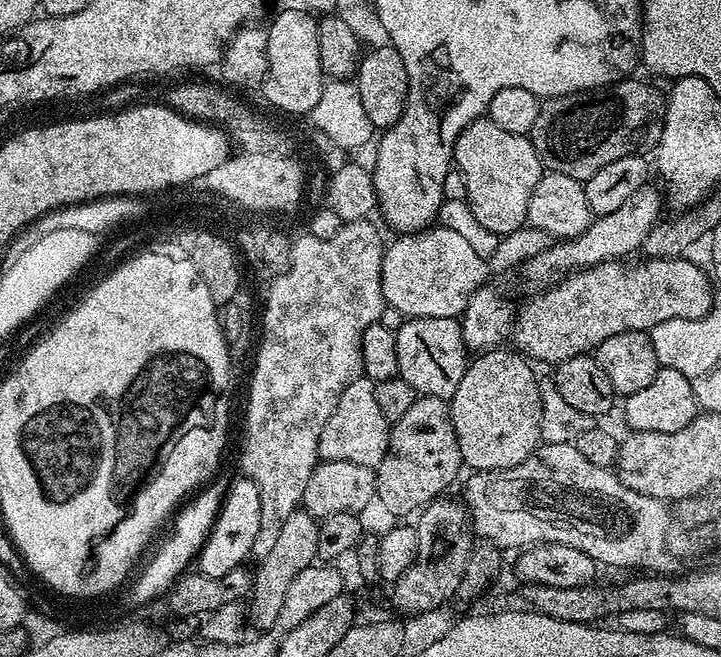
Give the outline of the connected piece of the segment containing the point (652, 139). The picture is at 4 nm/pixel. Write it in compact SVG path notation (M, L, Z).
M636 79L620 80L606 88L593 88L591 92L572 92L568 96L547 97L540 105L538 118L534 118L530 133L541 165L549 172L567 174L570 178L583 182L598 174L602 166L618 162L618 158L651 153L662 138L666 100L658 89Z

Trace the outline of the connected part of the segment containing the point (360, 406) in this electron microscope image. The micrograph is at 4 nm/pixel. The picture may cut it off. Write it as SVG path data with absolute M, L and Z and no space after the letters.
M360 375L346 390L342 390L342 398L338 398L338 406L334 414L330 414L330 422L322 430L319 442L320 460L330 462L354 462L358 466L375 469L388 449L390 425L382 418L382 409L378 407L378 398L374 398L376 381Z

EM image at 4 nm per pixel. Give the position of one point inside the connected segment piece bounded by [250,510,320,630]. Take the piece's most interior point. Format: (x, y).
(294, 550)

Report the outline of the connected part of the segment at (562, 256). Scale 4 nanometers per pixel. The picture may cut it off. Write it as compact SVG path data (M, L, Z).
M645 186L638 189L632 197L626 198L626 202L622 202L622 206L618 206L618 210L593 219L591 226L582 235L553 243L551 248L547 248L542 254L538 254L523 265L522 272L525 272L532 280L541 280L541 285L552 286L561 279L562 274L569 270L594 268L603 260L620 260L631 257L628 255L635 248L636 251L643 249L645 238L662 216L660 213L661 189L652 187Z

